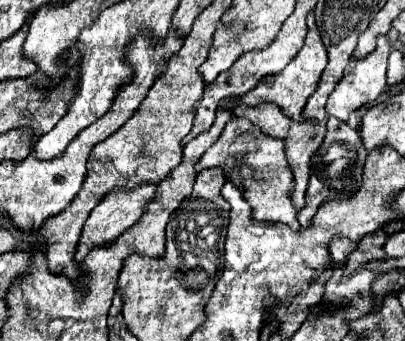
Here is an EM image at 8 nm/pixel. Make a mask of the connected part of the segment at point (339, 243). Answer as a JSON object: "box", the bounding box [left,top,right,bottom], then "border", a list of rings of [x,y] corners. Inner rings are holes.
{"box":[331,238,357,262],"border":[[[335,238],[331,242],[331,258],[337,262],[337,260],[343,260],[347,254],[351,254],[353,250],[357,250],[357,244],[351,244],[347,238]]]}

